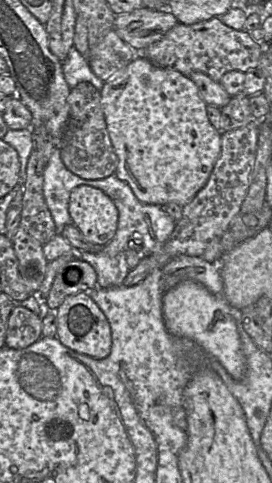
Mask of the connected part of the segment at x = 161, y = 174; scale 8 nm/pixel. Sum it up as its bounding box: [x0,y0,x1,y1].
[100,54,221,207]

